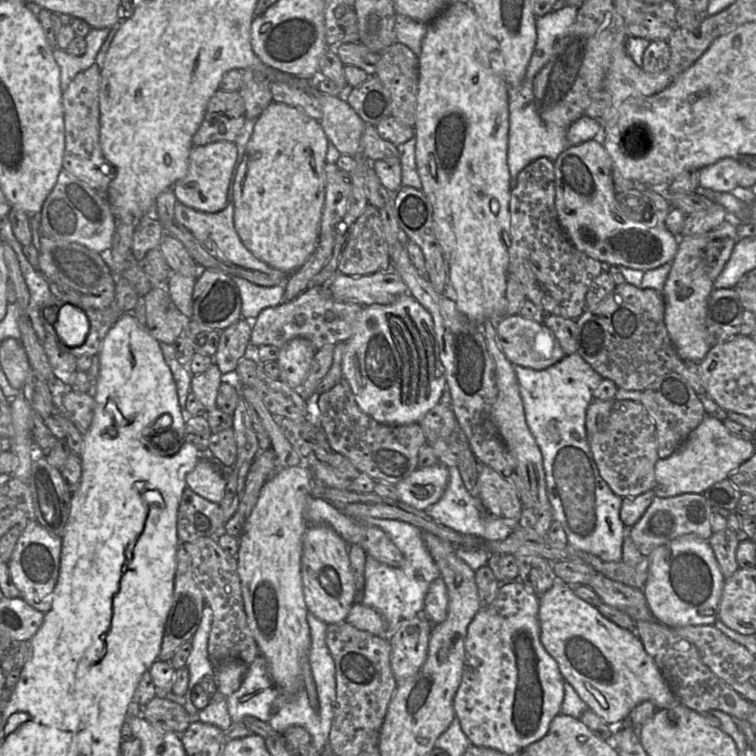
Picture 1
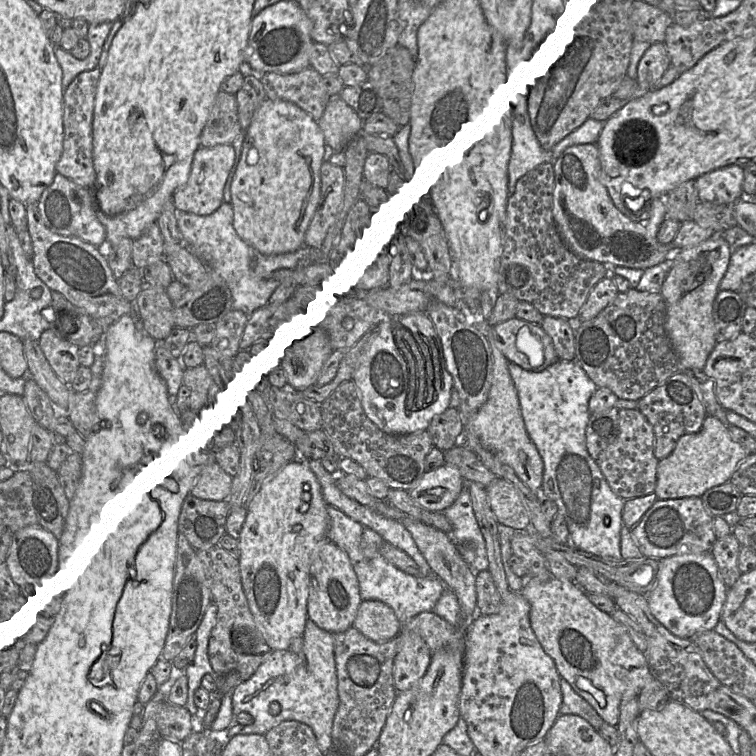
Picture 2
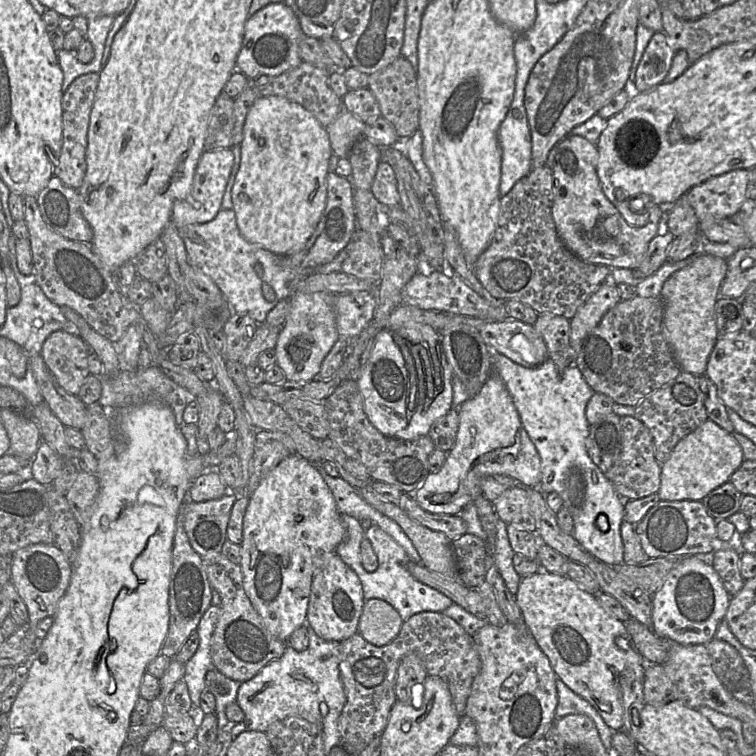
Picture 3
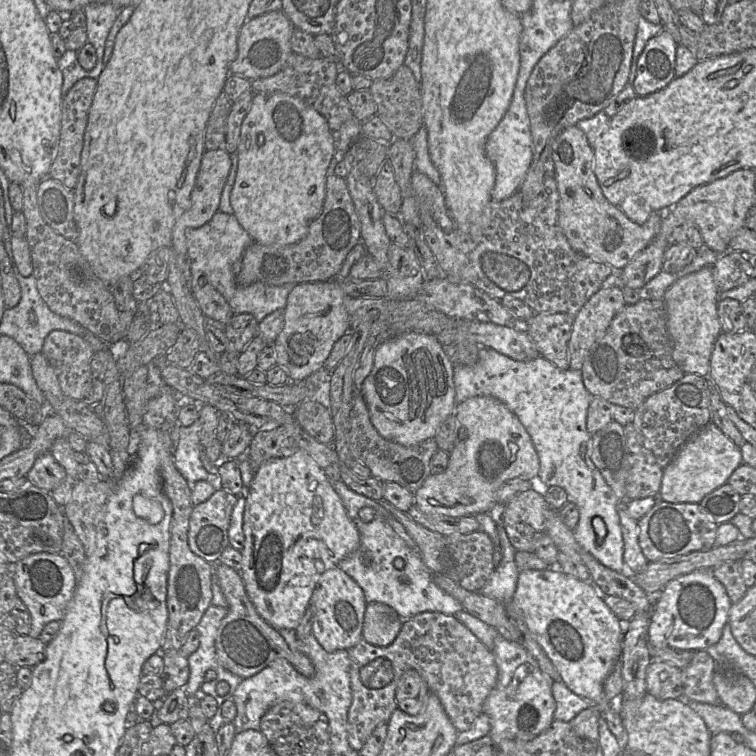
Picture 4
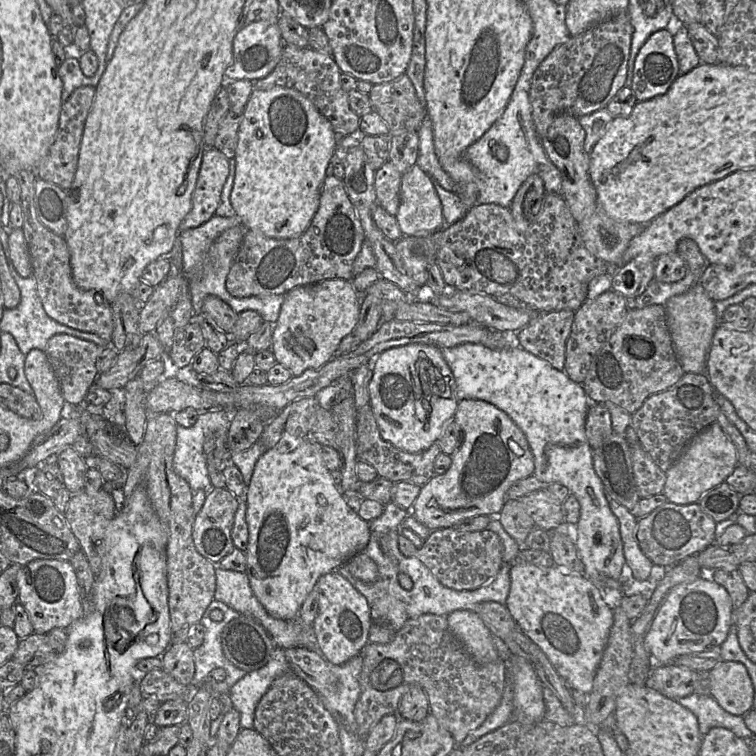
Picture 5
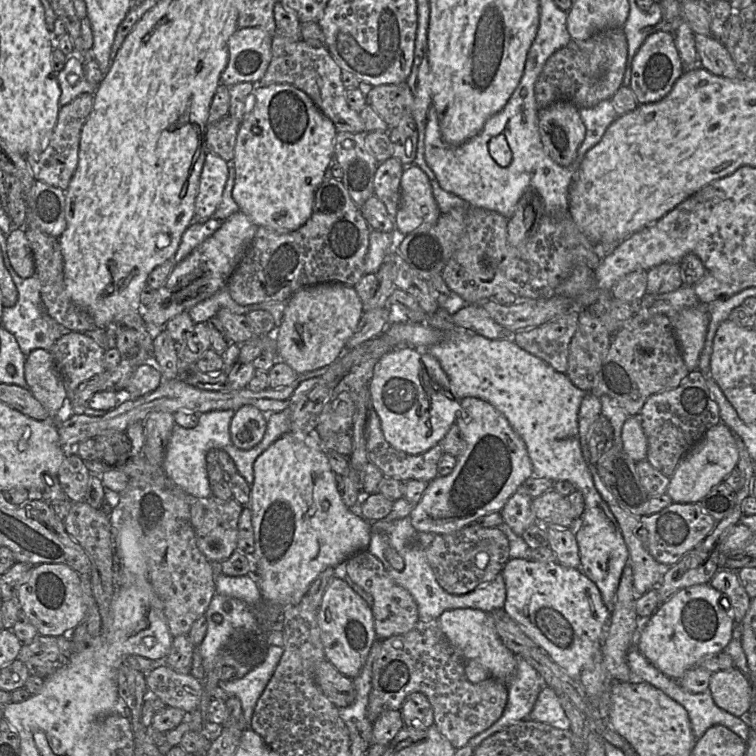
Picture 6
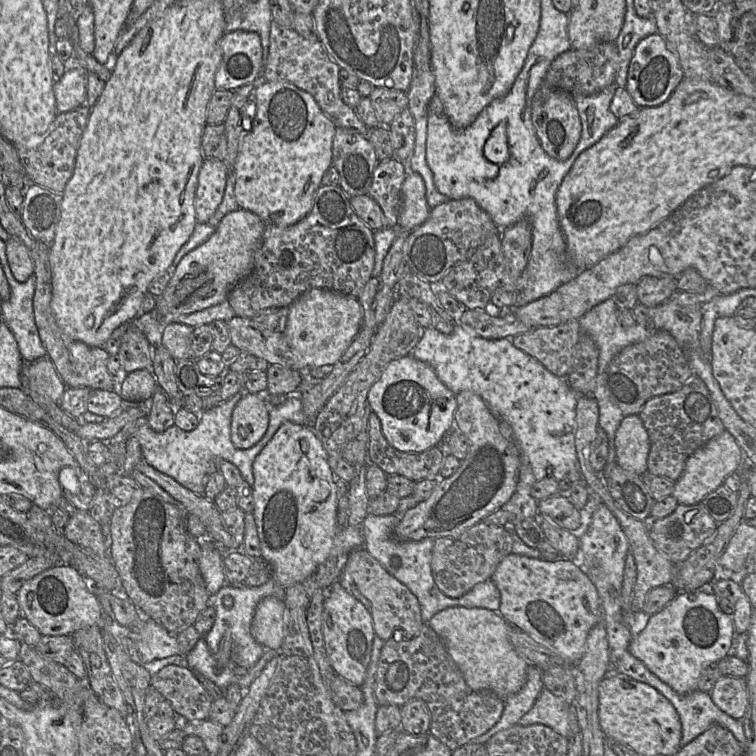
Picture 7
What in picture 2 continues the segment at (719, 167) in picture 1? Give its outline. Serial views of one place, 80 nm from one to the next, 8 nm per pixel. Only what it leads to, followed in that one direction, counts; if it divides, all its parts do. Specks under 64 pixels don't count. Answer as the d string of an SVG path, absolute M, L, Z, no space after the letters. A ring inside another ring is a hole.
M728 165L695 179L699 201L716 205L732 205L743 192L744 170L738 165Z

